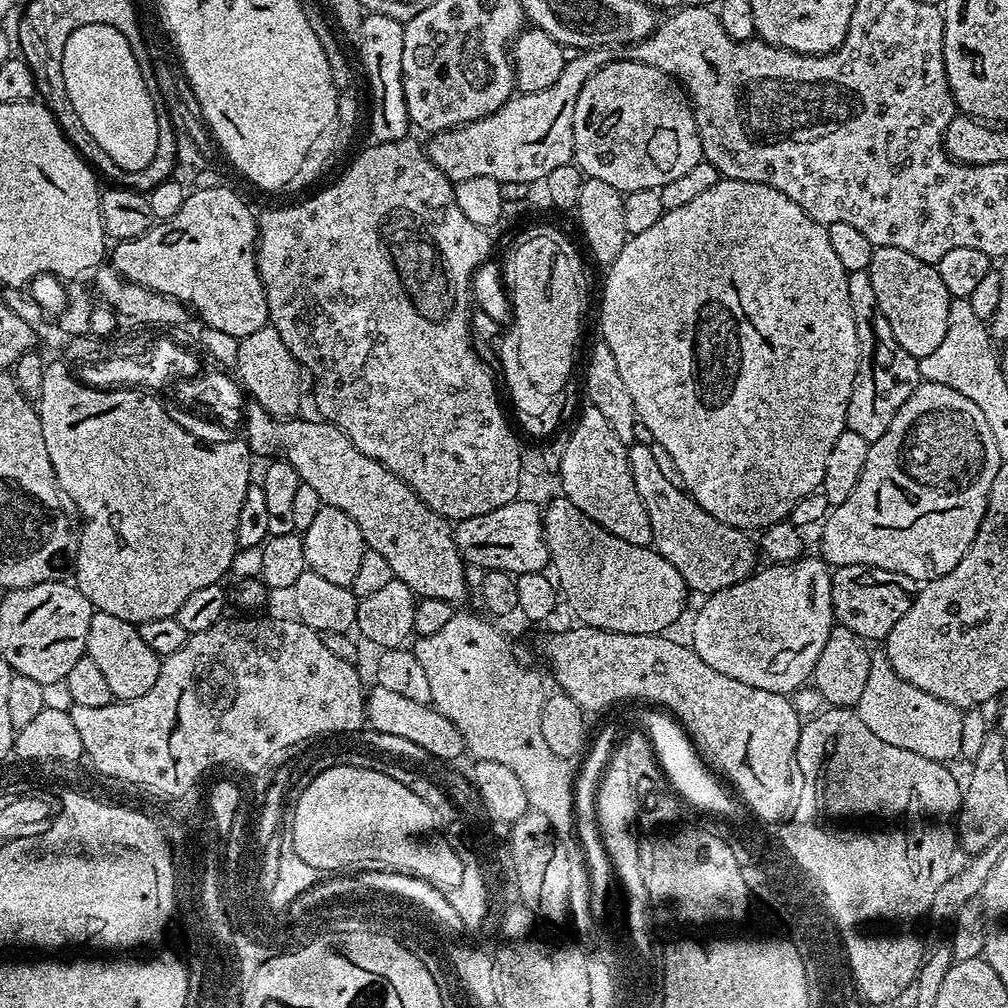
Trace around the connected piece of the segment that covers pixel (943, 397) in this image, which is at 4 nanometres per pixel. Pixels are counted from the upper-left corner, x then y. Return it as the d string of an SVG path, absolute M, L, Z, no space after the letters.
M922 382L916 387L914 394L910 394L910 398L906 398L906 402L898 410L898 414L894 414L894 422L890 422L886 434L882 434L882 438L869 443L866 466L862 466L858 486L854 486L850 498L846 498L846 502L835 505L823 523L819 525L820 549L818 549L818 555L820 559L833 569L842 566L870 566L882 570L894 570L898 574L906 574L913 582L937 580L939 576L950 574L950 570L954 570L954 566L958 566L958 562L962 562L966 550L970 550L970 546L974 542L974 534L978 532L978 526L986 514L990 486L994 486L994 474L998 474L1001 463L998 446L994 446L994 434L990 434L990 426L986 426L986 418L982 418L982 410L978 410L978 406L974 406L974 402L970 402L970 398L958 394L958 390L950 390L950 386Z

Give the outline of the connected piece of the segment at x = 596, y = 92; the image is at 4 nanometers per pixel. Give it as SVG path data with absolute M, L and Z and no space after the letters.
M615 60L599 68L578 94L572 127L575 163L585 177L610 182L610 186L617 188L621 194L647 188L659 190L662 185L674 182L674 178L682 178L686 170L701 163L696 117L685 89L669 73L640 64L636 60Z

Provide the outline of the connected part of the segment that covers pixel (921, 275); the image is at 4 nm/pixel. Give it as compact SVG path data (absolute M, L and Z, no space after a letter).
M886 246L873 251L867 271L870 274L870 282L874 282L878 306L886 322L890 322L890 330L894 330L898 346L902 346L902 350L917 358L934 354L942 338L946 338L953 301L946 286L942 286L942 278L936 265L922 262L922 258L906 254L906 250Z

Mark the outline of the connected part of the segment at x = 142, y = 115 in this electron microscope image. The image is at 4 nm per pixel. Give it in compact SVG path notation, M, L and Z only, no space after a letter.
M80 28L80 32L76 32L76 36L72 36L72 40L68 40L68 52L64 52L64 76L68 76L68 92L72 92L73 102L76 104L74 110L80 111L84 125L92 131L92 136L96 136L96 140L107 155L112 155L112 160L118 165L121 172L133 172L134 170L142 170L144 164L150 162L154 149L158 146L158 130L162 126L162 120L152 120L152 104L148 104L148 96L144 96L144 88L147 84L140 84L141 78L146 72L136 72L136 64L132 64L132 52L128 52L128 44L124 44L124 40L120 40L120 36L116 36L116 32L112 32L112 28Z

